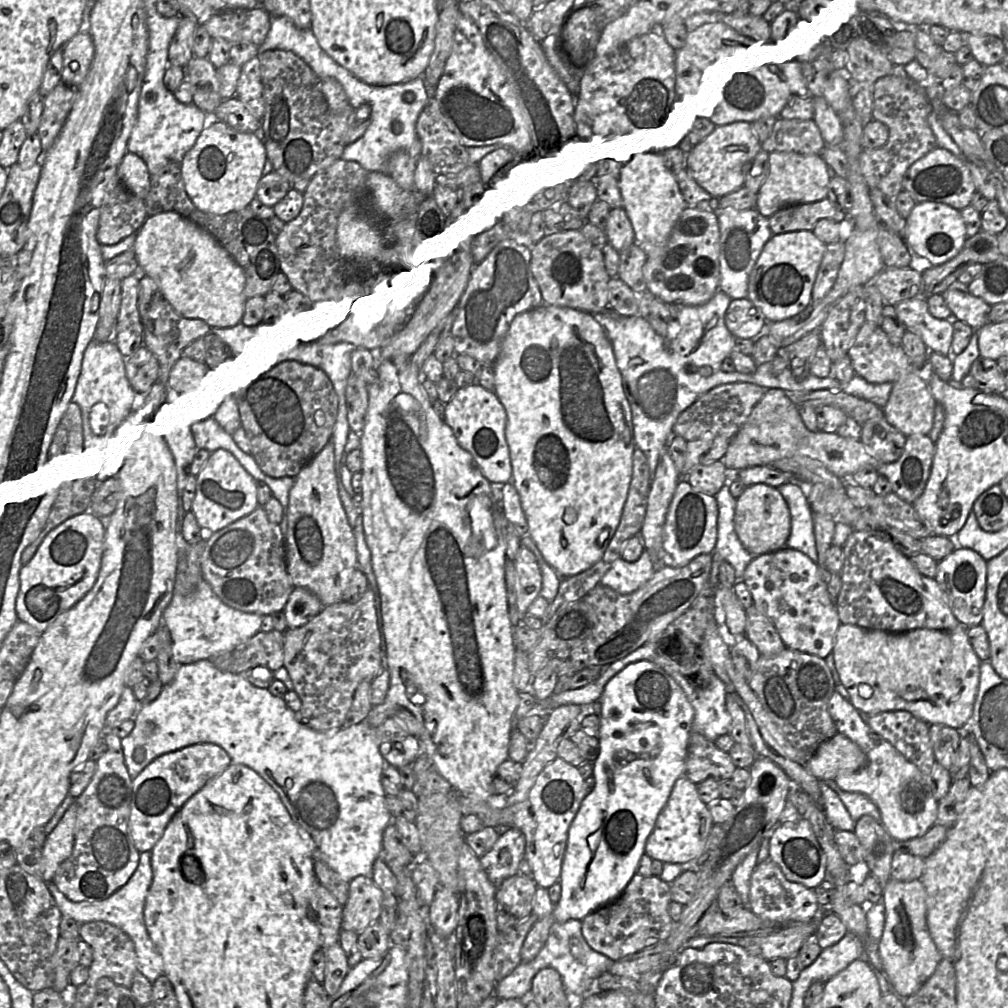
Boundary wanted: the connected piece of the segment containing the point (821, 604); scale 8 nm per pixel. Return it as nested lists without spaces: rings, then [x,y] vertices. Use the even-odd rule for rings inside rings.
[[[784,547],[782,549],[755,556],[744,572],[746,584],[753,599],[753,605],[775,626],[787,648],[825,658],[832,653],[836,631],[841,624],[835,601],[827,588],[827,580],[821,574],[817,563],[804,553]]]

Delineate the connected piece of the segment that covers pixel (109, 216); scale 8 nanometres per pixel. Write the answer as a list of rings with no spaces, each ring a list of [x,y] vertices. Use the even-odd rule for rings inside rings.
[[[120,182],[111,192],[99,220],[97,239],[101,246],[114,246],[129,236],[136,236],[148,217],[144,199],[128,191]]]

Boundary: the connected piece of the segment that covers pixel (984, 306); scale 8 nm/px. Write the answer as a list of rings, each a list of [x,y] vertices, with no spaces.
[[[948,288],[941,295],[952,314],[973,330],[979,330],[991,323],[988,319],[991,306],[983,299],[970,294],[967,288]]]

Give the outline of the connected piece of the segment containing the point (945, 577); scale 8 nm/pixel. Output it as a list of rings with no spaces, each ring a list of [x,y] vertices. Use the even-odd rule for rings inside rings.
[[[956,547],[950,555],[939,561],[937,565],[935,580],[944,592],[952,614],[966,628],[979,626],[983,620],[987,562],[973,550]]]

